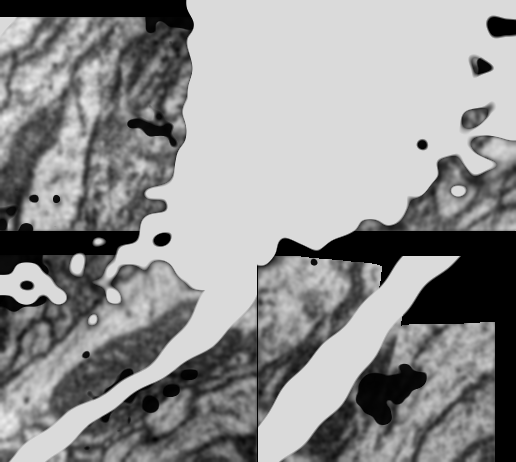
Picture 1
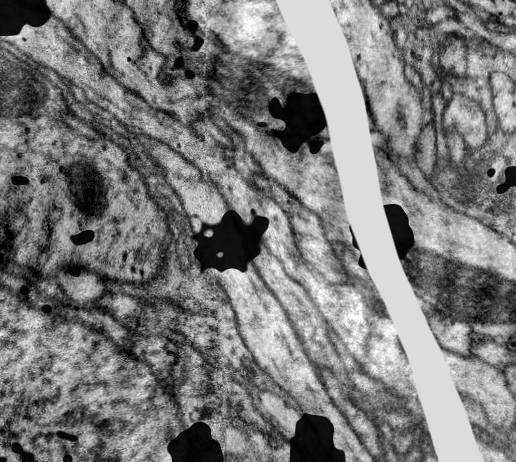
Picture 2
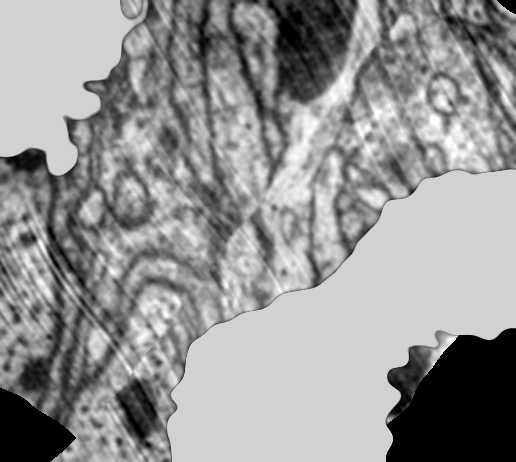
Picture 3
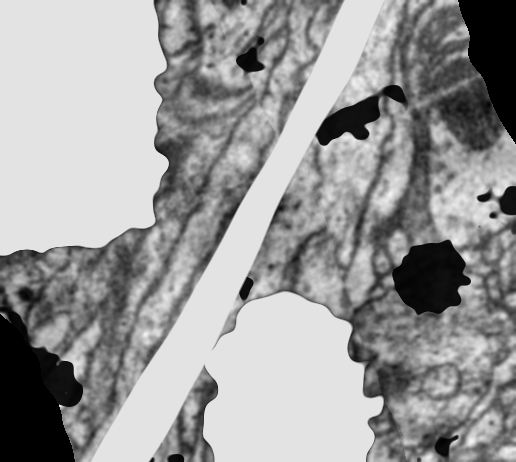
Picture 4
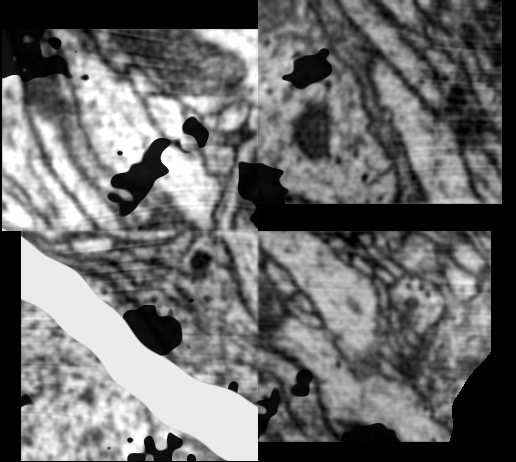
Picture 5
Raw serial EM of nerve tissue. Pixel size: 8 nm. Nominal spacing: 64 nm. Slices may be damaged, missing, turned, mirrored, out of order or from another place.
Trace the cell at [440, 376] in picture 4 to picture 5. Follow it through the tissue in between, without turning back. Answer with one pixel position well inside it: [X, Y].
[465, 286]

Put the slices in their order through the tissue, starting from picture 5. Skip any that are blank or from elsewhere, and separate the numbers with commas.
5, 2, 1, 3, 4

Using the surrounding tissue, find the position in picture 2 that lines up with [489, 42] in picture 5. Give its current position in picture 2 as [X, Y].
[237, 107]

